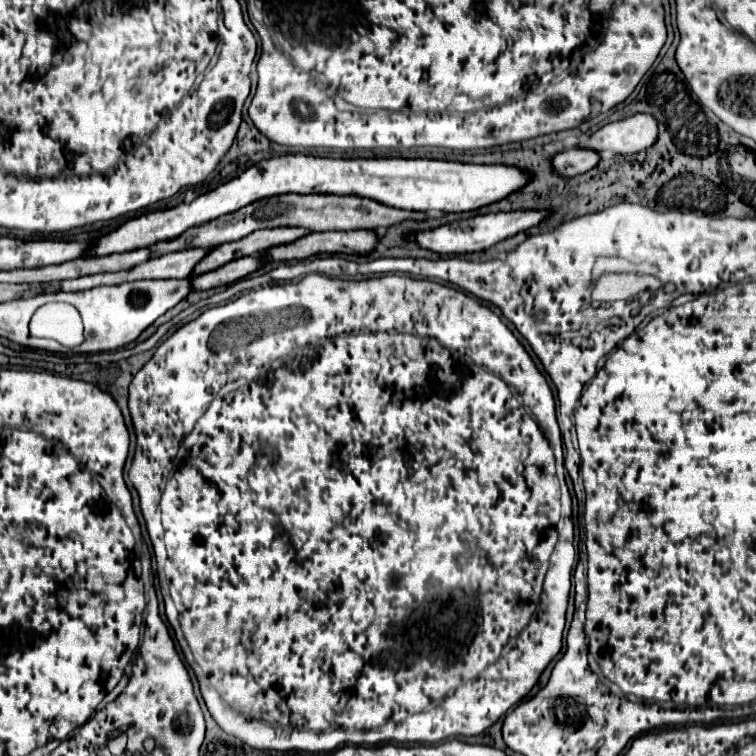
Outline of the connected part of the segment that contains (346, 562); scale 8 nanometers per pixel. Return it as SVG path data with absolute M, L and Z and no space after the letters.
M308 274L308 276L304 276L304 278L302 278L302 280L298 280L298 282L296 282L296 284L276 284L276 286L266 286L266 288L260 288L260 290L252 290L252 292L248 292L248 294L246 294L246 296L240 296L240 298L238 298L238 300L234 300L234 302L228 302L228 304L223 304L223 303L226 303L226 301L228 301L228 300L224 300L224 302L218 302L218 304L212 304L212 302L211 302L211 305L212 305L212 306L214 306L214 305L220 305L220 304L222 304L222 306L216 306L216 308L210 308L210 310L206 310L206 312L204 312L204 314L202 314L202 316L198 316L198 318L196 318L196 320L192 320L192 322L188 322L188 324L184 324L184 326L182 326L182 328L178 328L178 330L176 330L176 332L174 332L174 334L172 334L172 336L168 336L168 338L166 338L166 340L164 340L164 342L162 342L162 344L160 344L160 346L158 346L158 348L156 348L156 352L154 352L154 356L152 356L152 358L150 358L150 360L148 360L148 362L146 362L146 364L144 364L144 366L142 366L142 368L140 368L140 370L138 370L138 374L136 374L136 376L134 376L134 378L132 378L132 382L130 382L130 396L128 396L128 408L130 408L130 416L132 416L132 424L134 424L134 432L136 432L136 452L134 452L134 460L132 460L132 466L130 466L130 472L128 472L128 476L130 476L130 482L132 482L132 484L134 484L134 488L136 488L136 490L138 490L138 496L140 496L140 510L142 510L142 516L144 516L144 520L146 520L146 528L148 528L148 534L150 534L150 540L152 540L152 546L154 546L154 554L156 554L156 562L157 562L157 576L158 576L158 578L159 578L159 579L160 579L160 581L161 581L161 582L164 582L164 576L165 576L165 575L164 575L164 574L166 574L166 578L168 578L168 588L170 588L170 596L172 596L172 600L174 600L174 604L176 604L176 607L175 607L175 605L165 605L165 608L166 608L166 612L165 612L165 614L166 614L166 618L167 618L167 620L168 620L168 622L169 622L169 623L170 623L170 625L171 625L171 627L172 627L172 628L173 628L173 630L174 630L174 632L175 632L175 639L176 639L176 640L177 640L177 642L178 642L178 644L179 644L179 645L180 645L180 648L181 648L181 650L182 650L182 652L183 652L183 654L184 654L184 655L185 655L185 656L183 656L183 657L184 657L184 658L185 658L185 661L186 661L186 662L187 662L187 663L188 663L188 662L189 662L189 664L190 664L190 666L192 666L192 670L194 670L194 674L196 674L196 678L198 678L198 684L199 684L199 686L200 686L200 687L199 687L199 688L200 688L200 692L201 692L201 695L202 695L202 697L203 697L203 699L204 699L204 702L206 702L206 706L208 706L208 712L210 712L210 714L212 714L212 718L214 718L214 720L216 720L216 722L218 722L218 724L220 724L220 728L222 728L222 730L224 730L224 732L226 732L226 734L232 734L232 736L236 736L236 738L240 738L240 740L242 740L242 742L246 742L246 744L248 744L248 746L252 746L252 748L258 748L258 750L280 750L280 752L332 752L332 750L336 750L336 748L338 748L338 746L344 746L344 744L380 744L380 742L428 742L428 744L434 744L434 742L442 742L442 740L446 740L446 738L452 738L452 736L476 736L476 734L480 734L480 732L484 732L484 730L486 730L486 728L490 728L490 726L492 726L492 724L494 724L494 722L496 722L496 720L498 720L498 718L500 718L500 716L504 716L504 714L506 714L506 712L508 712L508 710L510 710L510 708L512 708L512 706L516 706L516 704L518 704L518 702L520 702L520 700L522 700L522 698L524 698L524 696L526 696L526 694L528 694L528 692L530 692L530 690L532 690L532 686L534 686L534 684L536 684L536 682L538 682L538 678L540 678L540 674L542 674L542 670L544 670L544 668L546 668L546 666L548 666L548 664L550 664L550 660L552 660L552 658L554 658L554 656L556 656L556 654L558 654L558 652L560 652L560 646L562 646L562 630L564 630L564 624L566 624L566 606L568 606L568 594L570 594L570 588L571 588L571 578L572 578L572 572L573 572L573 568L574 568L574 566L575 566L575 563L576 563L576 560L577 560L577 557L578 557L578 554L577 554L577 552L576 552L576 550L575 550L575 547L574 547L574 545L573 545L573 541L574 541L574 525L573 525L573 522L572 522L572 520L571 520L571 518L570 518L570 516L568 516L568 517L566 517L566 516L565 516L565 519L564 519L564 526L563 526L563 528L562 528L562 529L561 529L561 531L560 531L560 532L559 532L559 537L558 537L558 541L557 541L557 542L556 542L556 536L558 536L558 534L556 534L556 528L554 528L554 526L556 526L556 522L558 522L558 518L560 518L560 487L561 487L561 504L562 504L562 505L565 505L565 507L571 507L571 505L572 505L572 498L571 498L571 495L570 495L570 493L569 493L569 489L568 489L568 487L567 487L567 484L566 484L566 481L565 481L565 474L564 474L564 472L560 472L560 473L557 473L557 476L558 476L558 478L559 478L559 481L560 481L560 482L558 482L558 478L556 478L556 466L554 466L554 454L552 454L552 448L550 448L550 444L548 444L548 440L546 440L546 436L544 436L544 430L546 430L546 428L548 428L548 429L549 429L549 433L551 433L551 435L550 435L550 434L549 434L549 436L548 436L548 437L552 437L552 438L561 438L561 433L560 433L560 428L559 428L559 426L558 426L558 422L556 422L556 410L554 410L554 396L552 396L552 390L550 390L550 386L548 386L548 382L546 382L546 378L544 378L544 376L542 376L542 374L540 374L540 372L538 372L538 368L536 368L536 364L534 364L534 362L532 362L532 358L530 358L530 356L528 356L528 352L526 352L526 350L524 350L524 346L522 346L522 344L520 344L520 342L518 342L518 340L516 340L516 336L514 336L514 334L512 334L512 332L510 332L510 330L508 330L508 326L506 326L506 324L504 324L504 322L502 322L502 320L500 320L500 318L498 318L498 316L496 316L496 314L494 314L494 312L492 312L492 310L490 310L490 308L486 308L486 306L484 306L484 304L482 304L482 302L478 302L478 300L476 300L476 298L472 298L472 296L468 296L468 294L464 294L464 292L460 292L460 290L454 290L454 288L448 288L448 286L444 286L444 284L436 284L436 282L430 282L430 280L416 280L416 278L408 278L408 276L394 276L394 274L388 274L388 276L382 276L382 278L370 278L370 280L360 280L360 282L358 282L358 280L334 280L334 278L326 278L326 276L322 276L322 274Z

